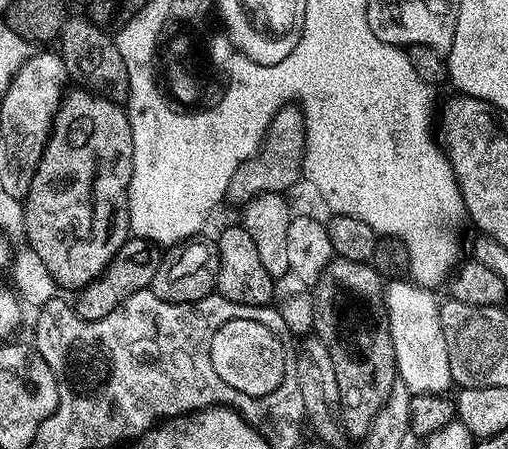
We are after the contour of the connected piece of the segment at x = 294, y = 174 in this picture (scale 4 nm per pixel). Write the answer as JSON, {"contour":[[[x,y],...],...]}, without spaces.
{"contour":[[[288,105],[286,107],[279,108],[278,112],[275,113],[275,117],[271,121],[269,126],[269,132],[266,133],[264,141],[261,142],[261,147],[256,151],[252,157],[247,161],[243,161],[243,165],[239,165],[239,169],[235,169],[235,177],[231,177],[231,185],[229,186],[229,193],[227,196],[228,202],[238,203],[238,205],[244,205],[253,199],[256,195],[261,194],[262,191],[275,191],[278,193],[289,193],[289,190],[296,185],[297,182],[302,182],[303,172],[305,169],[305,115],[301,112],[300,106]]]}

